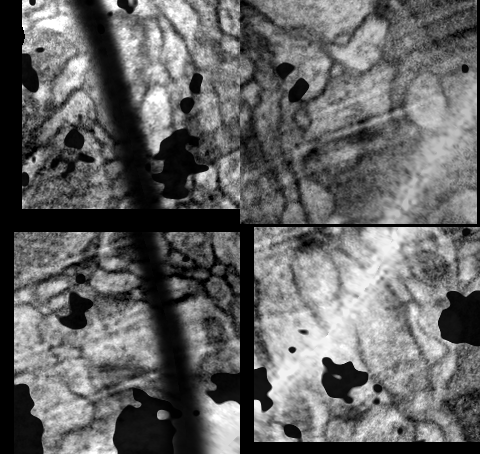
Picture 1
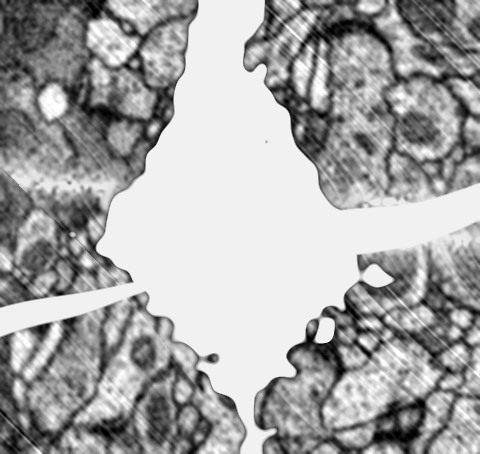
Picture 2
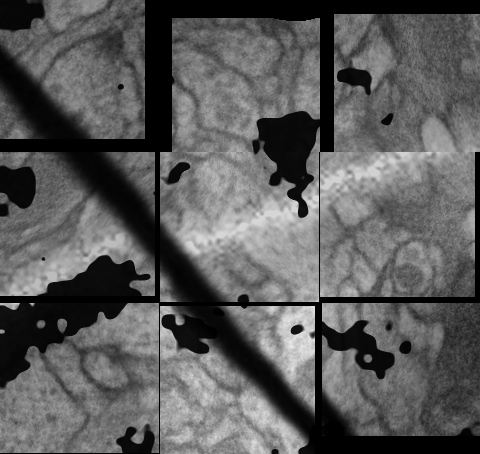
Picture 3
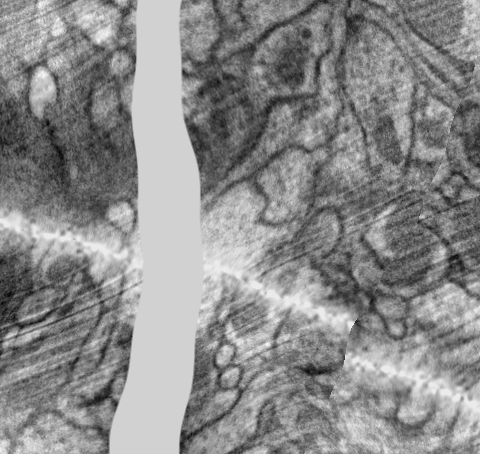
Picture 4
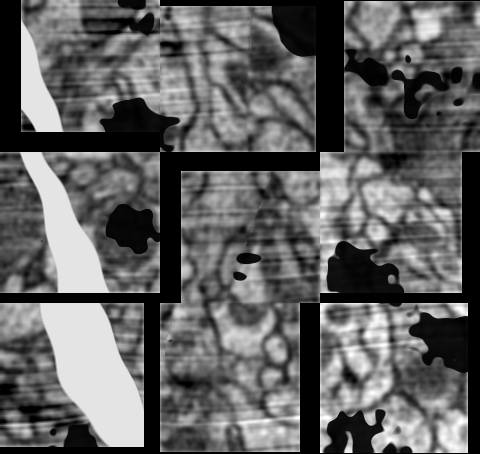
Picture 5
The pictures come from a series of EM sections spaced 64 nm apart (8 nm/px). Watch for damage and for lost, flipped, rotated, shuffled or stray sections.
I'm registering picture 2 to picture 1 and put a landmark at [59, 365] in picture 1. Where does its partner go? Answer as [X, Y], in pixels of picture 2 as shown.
[457, 397]

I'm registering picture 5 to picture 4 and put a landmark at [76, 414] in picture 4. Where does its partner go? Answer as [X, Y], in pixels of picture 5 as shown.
[370, 397]

